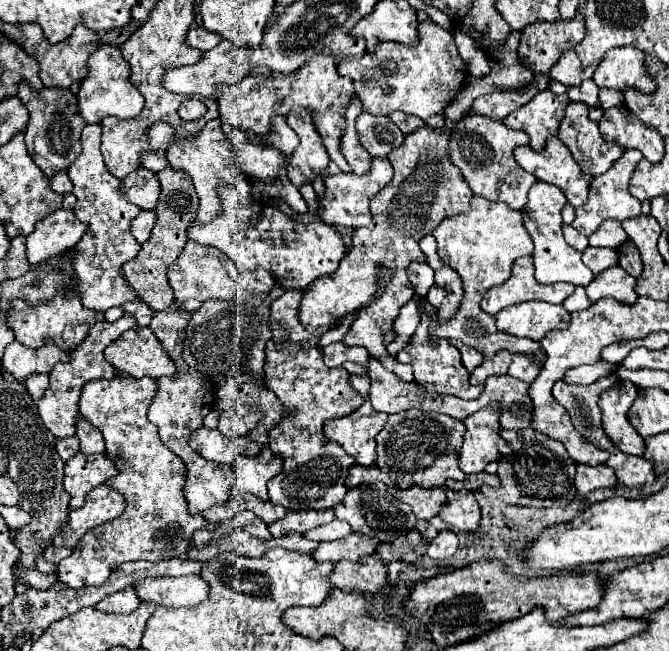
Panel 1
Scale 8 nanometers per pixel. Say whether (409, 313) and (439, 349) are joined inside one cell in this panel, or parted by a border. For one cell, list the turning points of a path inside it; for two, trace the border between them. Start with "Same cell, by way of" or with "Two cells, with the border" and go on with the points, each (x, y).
Two cells, with the border (396, 357), (397, 353), (403, 350), (407, 341), (414, 335), (416, 328), (420, 325), (419, 303)

